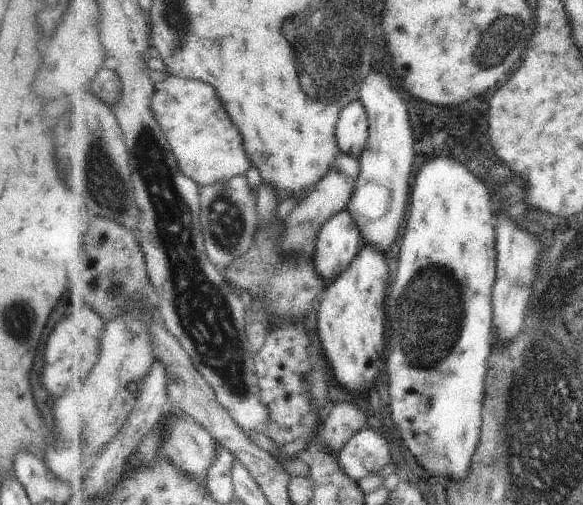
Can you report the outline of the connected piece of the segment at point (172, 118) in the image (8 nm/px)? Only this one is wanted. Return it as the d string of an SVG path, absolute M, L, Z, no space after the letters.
M169 75L168 79L156 83L152 109L160 127L167 133L180 169L202 187L226 185L254 167L244 145L244 135L232 121L214 85Z

